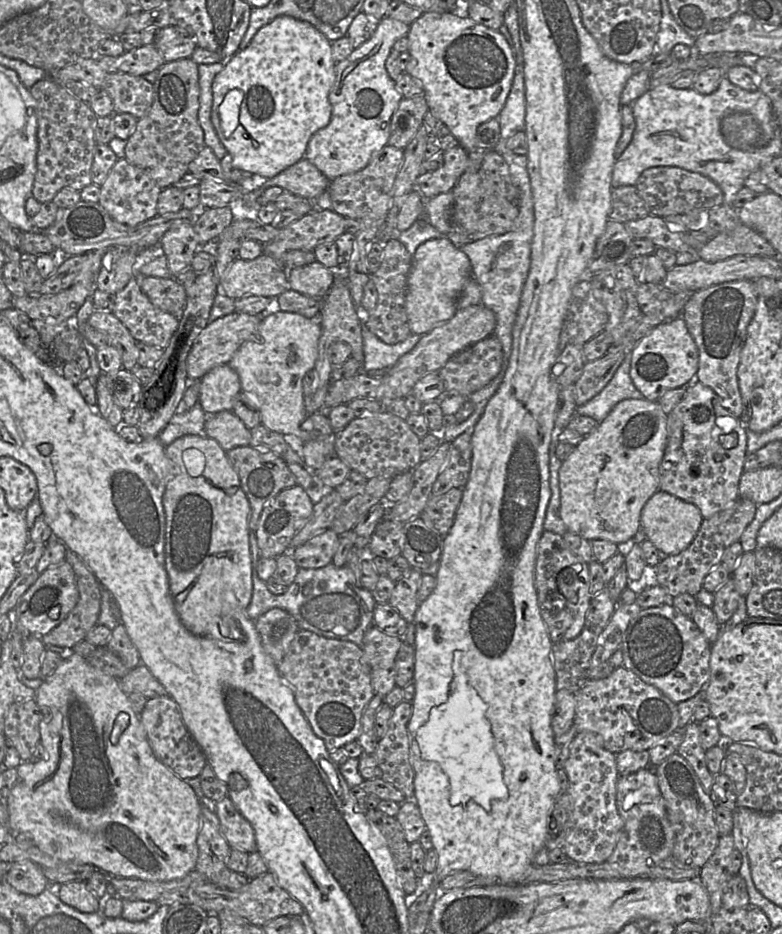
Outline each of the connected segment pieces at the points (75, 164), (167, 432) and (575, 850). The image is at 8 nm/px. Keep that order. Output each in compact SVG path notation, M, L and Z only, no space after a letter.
M47 77L29 89L37 103L37 171L31 196L38 202L53 200L62 188L81 191L92 183L91 167L96 147L97 116L88 103L76 98L64 85Z
M197 402L185 412L176 412L168 425L160 432L158 438L167 447L178 438L185 435L200 435L204 433L204 425L208 415Z
M577 732L570 744L569 756L562 769L568 779L568 794L572 802L570 829L562 851L572 863L604 863L614 851L623 819L616 805L616 789L619 774L616 755L606 750L598 735Z

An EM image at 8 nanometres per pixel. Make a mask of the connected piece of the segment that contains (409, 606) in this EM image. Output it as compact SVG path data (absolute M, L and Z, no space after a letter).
M411 568L394 585L388 603L397 610L407 623L414 623L414 616L419 606L417 592L420 587L422 573Z

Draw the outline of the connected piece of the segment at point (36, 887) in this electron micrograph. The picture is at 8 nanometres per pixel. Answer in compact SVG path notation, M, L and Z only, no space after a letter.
M31 862L12 866L5 874L5 881L18 892L31 896L39 895L50 885L40 868Z

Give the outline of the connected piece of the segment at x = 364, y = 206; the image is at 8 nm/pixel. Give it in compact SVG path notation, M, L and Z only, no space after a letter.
M386 145L372 157L362 170L339 176L330 181L327 192L332 210L344 218L384 220L390 206L392 188L403 161L403 149Z

